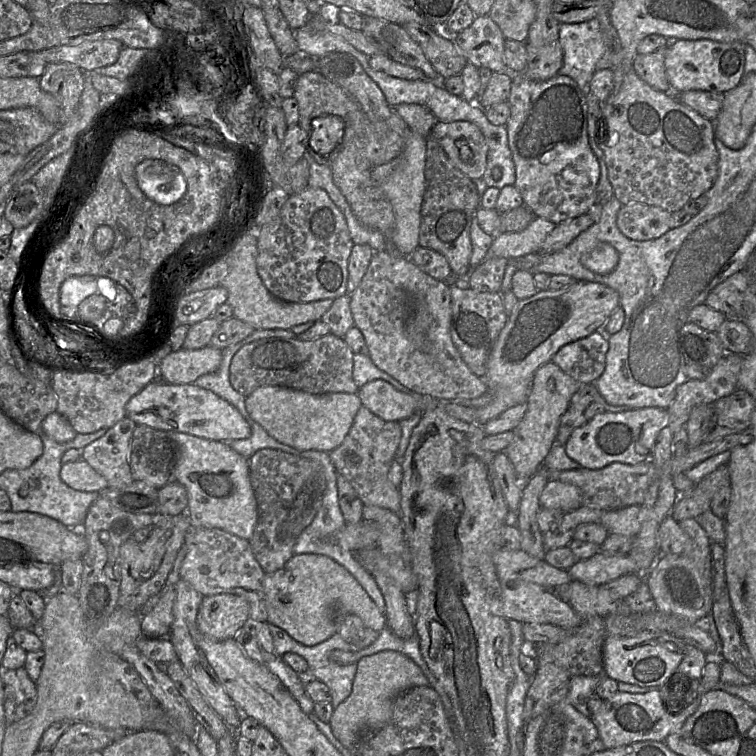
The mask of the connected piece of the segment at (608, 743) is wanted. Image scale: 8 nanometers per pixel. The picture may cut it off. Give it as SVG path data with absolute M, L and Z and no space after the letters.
M716 662L706 663L698 683L696 699L676 714L670 713L666 708L660 695L662 687L644 694L618 691L612 697L603 700L600 708L592 713L591 720L606 749L616 749L643 741L664 742L669 735L676 733L687 718L697 710L704 694L720 682L721 664Z

